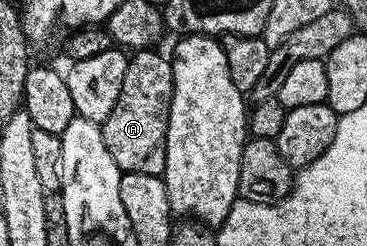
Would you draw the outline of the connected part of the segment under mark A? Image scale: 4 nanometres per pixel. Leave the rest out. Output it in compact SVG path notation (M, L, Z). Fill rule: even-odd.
M153 48L139 49L127 60L124 71L124 87L120 87L120 99L116 99L116 107L112 107L112 115L101 124L104 135L104 147L108 147L108 152L112 154L112 159L116 159L116 167L120 167L123 173L139 173L140 175L156 175L161 177L166 166L166 136L168 135L168 119L170 118L170 108L172 107L172 95L174 94L174 66L169 56L161 57L154 53Z

